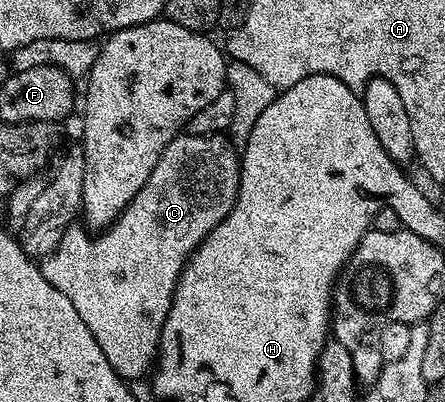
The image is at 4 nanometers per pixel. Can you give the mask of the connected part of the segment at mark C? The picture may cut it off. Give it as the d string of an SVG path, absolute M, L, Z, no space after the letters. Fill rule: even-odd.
M183 133L177 135L168 145L168 149L164 149L160 161L156 161L156 169L152 169L152 177L148 177L148 181L144 181L144 189L140 189L140 193L136 193L136 197L132 197L130 204L123 209L122 214L109 227L101 233L95 234L98 235L95 239L89 239L86 236L88 231L85 226L71 225L68 229L64 229L64 237L60 237L60 245L56 245L54 252L41 260L40 266L46 280L56 289L60 289L60 293L64 293L64 297L68 297L68 301L72 301L72 305L76 305L76 313L80 313L84 325L88 325L88 329L92 329L92 337L96 337L96 343L100 345L100 349L104 349L104 357L108 357L108 365L112 365L112 369L116 369L116 373L122 379L135 381L134 379L140 378L146 370L149 372L155 366L158 342L162 336L164 321L168 317L170 306L174 300L174 290L178 284L178 278L182 275L182 268L186 266L186 260L194 252L194 248L200 246L202 238L216 225L220 225L220 221L224 221L224 217L233 209L238 196L239 170L239 152L235 150L225 134L191 135Z

